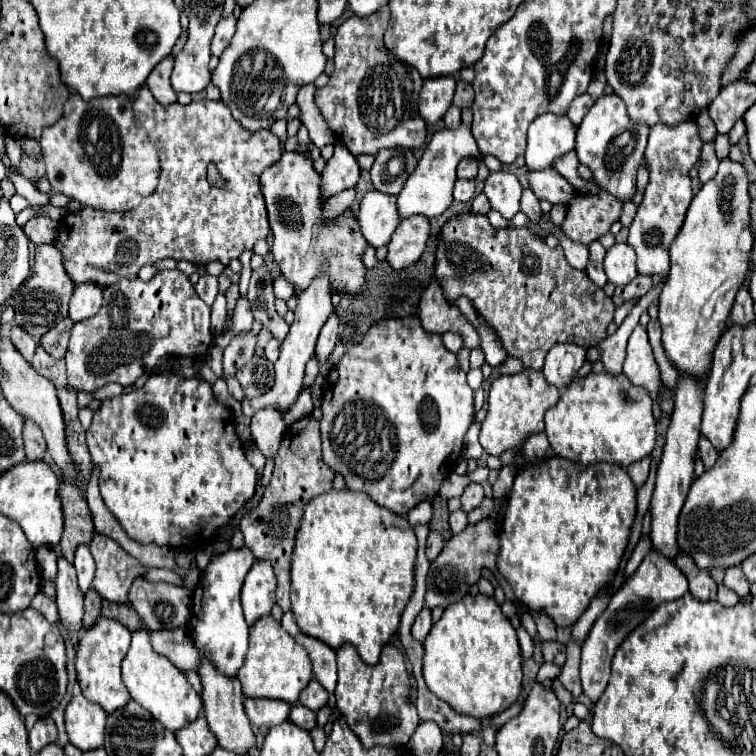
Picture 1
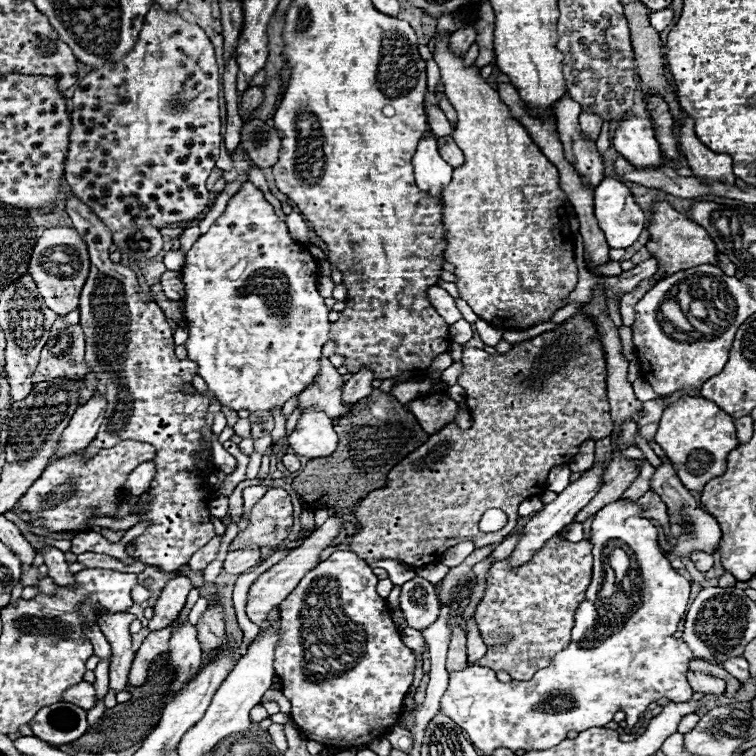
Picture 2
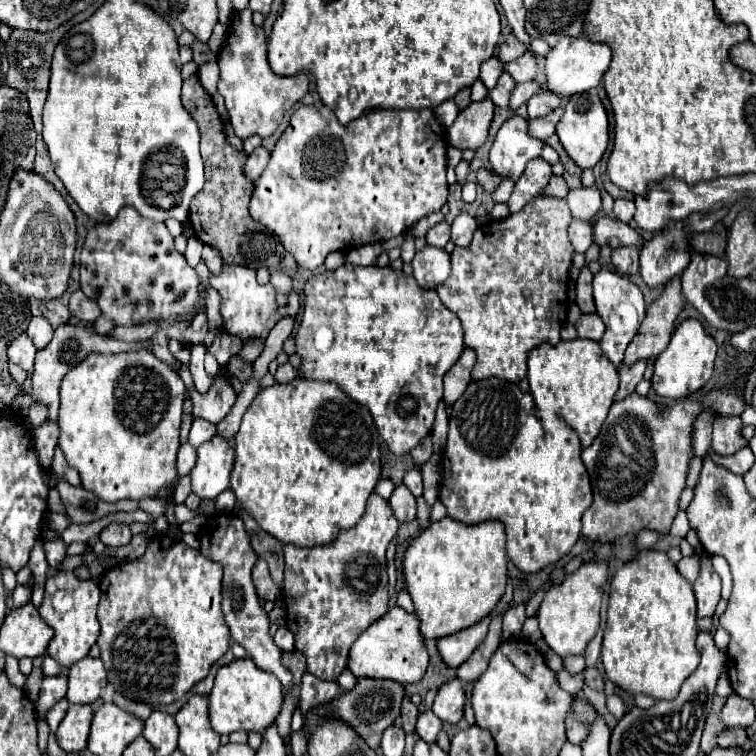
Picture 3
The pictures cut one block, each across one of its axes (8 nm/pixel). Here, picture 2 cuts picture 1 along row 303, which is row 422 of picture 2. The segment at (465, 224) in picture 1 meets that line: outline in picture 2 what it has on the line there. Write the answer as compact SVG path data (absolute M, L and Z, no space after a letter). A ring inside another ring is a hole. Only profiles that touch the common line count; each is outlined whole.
M578 310L570 320L558 324L550 332L512 344L506 354L464 348L462 364L464 372L458 384L466 390L472 426L462 430L456 422L446 424L392 468L384 488L370 492L352 506L360 526L350 540L350 550L358 552L368 564L390 558L410 566L426 566L438 562L442 554L458 542L472 540L476 546L486 546L504 540L516 526L520 502L534 496L538 488L544 486L550 468L568 464L574 454L578 454L584 440L602 440L612 432L614 422L606 398L606 358L600 338L596 336L596 324L584 310ZM490 508L506 512L508 524L498 532L486 534L480 532L478 522Z

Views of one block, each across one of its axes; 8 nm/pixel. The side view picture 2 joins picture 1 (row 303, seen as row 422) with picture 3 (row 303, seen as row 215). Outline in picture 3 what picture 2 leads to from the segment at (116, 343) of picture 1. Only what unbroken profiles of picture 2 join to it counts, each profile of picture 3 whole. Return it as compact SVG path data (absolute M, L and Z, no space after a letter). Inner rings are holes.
M82 290L72 292L70 302L68 302L68 310L70 310L72 322L78 322L78 324L90 324L100 316L98 306L92 300L88 300Z

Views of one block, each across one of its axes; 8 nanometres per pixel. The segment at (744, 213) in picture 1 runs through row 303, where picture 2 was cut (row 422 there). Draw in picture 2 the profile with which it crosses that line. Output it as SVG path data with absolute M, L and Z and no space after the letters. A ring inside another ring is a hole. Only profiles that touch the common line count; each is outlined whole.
M682 396L666 408L656 432L656 442L670 458L682 484L696 492L700 492L714 476L722 476L722 472L726 472L726 456L738 446L732 416L700 396Z

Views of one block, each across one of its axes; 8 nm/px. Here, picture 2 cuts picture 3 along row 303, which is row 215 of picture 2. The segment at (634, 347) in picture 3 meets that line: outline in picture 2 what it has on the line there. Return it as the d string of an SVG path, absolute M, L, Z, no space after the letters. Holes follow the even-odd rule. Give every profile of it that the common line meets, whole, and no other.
M668 202L654 204L654 216L648 226L648 232L650 232L650 240L646 248L652 254L652 258L658 260L658 270L654 274L654 280L668 278L680 270L688 270L700 264L718 264L716 244L708 236L708 232L690 218L686 218L684 214L676 212Z

